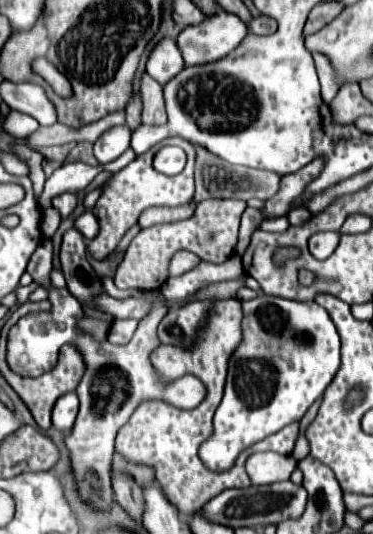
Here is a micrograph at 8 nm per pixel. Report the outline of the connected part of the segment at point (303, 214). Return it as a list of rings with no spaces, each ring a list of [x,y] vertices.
[[[297,206],[297,208],[291,208],[291,212],[287,216],[289,216],[291,224],[303,224],[311,216],[311,212],[307,208],[303,208],[303,206]]]

